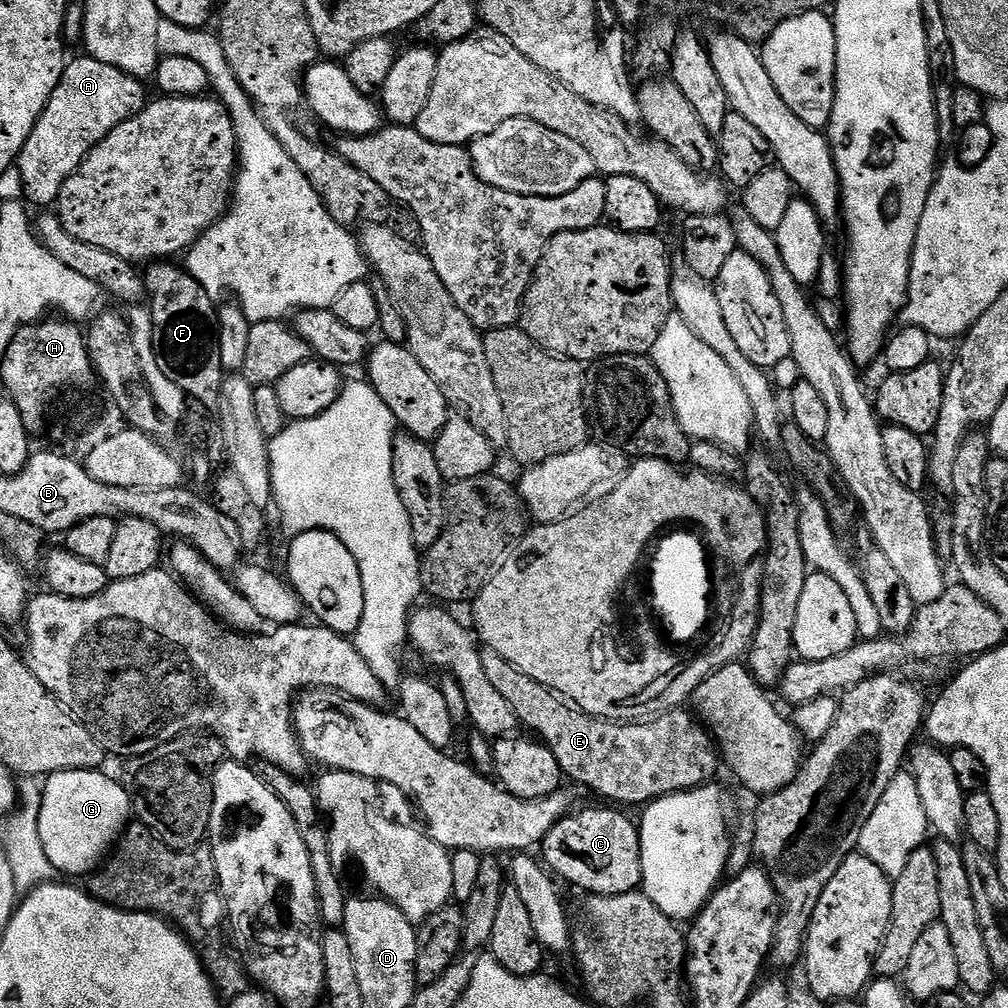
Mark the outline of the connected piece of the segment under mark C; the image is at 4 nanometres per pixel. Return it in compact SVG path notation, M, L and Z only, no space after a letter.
M581 807L571 816L562 818L562 822L546 834L542 845L543 863L561 881L569 880L574 887L585 888L585 893L594 896L635 892L642 884L642 850L637 821L623 816L619 807L604 807L608 808Z

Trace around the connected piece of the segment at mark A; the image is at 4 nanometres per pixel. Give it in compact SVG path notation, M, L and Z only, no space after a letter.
M80 54L77 60L69 59L64 65L64 77L20 151L18 167L22 174L23 199L29 205L37 204L37 209L51 209L59 201L62 186L66 186L94 146L149 103L150 95L144 88L147 88L145 81L118 70L118 66L98 62L90 55Z

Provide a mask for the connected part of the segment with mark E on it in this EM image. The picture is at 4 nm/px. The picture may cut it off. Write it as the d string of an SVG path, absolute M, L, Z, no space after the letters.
M487 650L481 651L480 657L482 658L482 666L486 670L486 678L490 678L490 682L494 685L498 694L502 694L502 698L506 698L506 702L510 702L510 710L514 710L517 721L521 725L524 724L529 728L533 737L539 738L544 745L546 745L554 754L554 758L558 758L558 766L561 773L565 777L568 776L573 785L579 786L589 793L597 792L600 796L605 796L605 801L611 802L616 806L625 806L624 804L640 804L639 806L647 806L652 801L669 796L672 792L689 792L692 788L699 788L701 784L707 784L713 779L712 776L716 772L716 760L718 764L718 749L714 743L713 737L710 735L709 729L705 728L700 723L699 719L691 711L688 710L673 710L671 712L662 712L659 716L649 719L647 722L613 722L603 718L590 716L586 712L581 712L579 708L568 703L563 696L558 692L552 691L542 682L538 682L534 678L530 678L526 674L522 674L517 670L513 664L508 664L506 658L502 658L497 652L489 652Z

